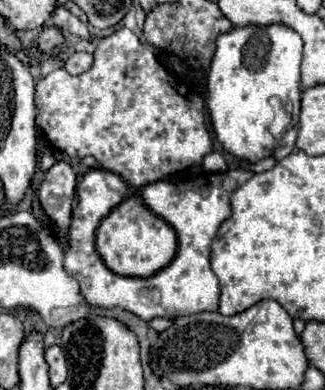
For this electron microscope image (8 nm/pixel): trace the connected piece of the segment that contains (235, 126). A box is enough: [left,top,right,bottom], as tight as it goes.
[206,24,302,164]

